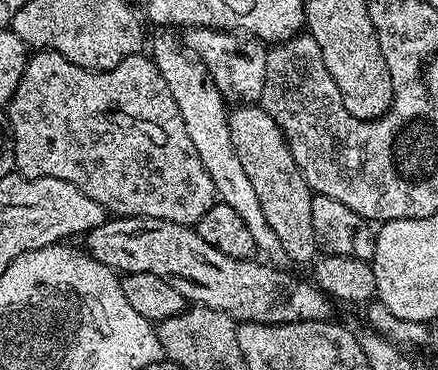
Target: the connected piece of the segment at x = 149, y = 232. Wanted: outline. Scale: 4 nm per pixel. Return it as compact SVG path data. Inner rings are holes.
M121 216L107 217L96 228L89 230L84 236L85 253L91 254L100 264L112 268L123 275L136 272L148 272L167 282L176 292L180 292L187 303L207 306L213 310L232 316L234 321L259 322L260 324L288 324L289 322L320 322L323 321L328 299L317 286L309 281L297 282L288 278L284 271L273 270L270 266L261 266L258 260L233 258L224 256L212 244L208 244L198 235L197 229L181 226L168 220L155 218L124 218Z

